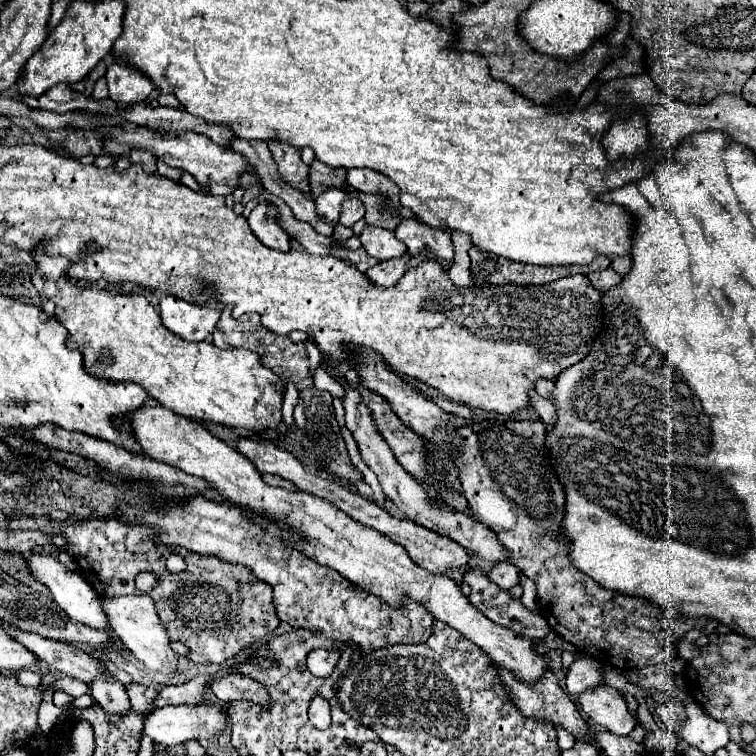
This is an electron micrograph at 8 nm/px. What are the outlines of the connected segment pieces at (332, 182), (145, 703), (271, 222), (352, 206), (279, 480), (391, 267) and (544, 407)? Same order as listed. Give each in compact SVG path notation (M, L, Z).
M312 161L310 165L310 187L312 195L318 197L326 187L346 187L346 169L332 169L330 165L324 165L322 161Z
M132 681L132 683L126 687L126 691L128 691L128 697L130 697L132 709L142 711L142 713L150 713L150 711L152 711L152 701L154 701L156 695L158 695L156 689Z
M270 203L256 205L252 209L252 213L248 215L248 223L250 223L250 229L254 231L254 235L266 247L278 249L278 251L288 251L290 249L288 233L278 223L278 209L276 209L276 205L270 205Z
M348 197L344 203L342 203L342 213L340 213L340 223L346 225L346 227L352 227L358 219L364 217L364 205L360 199L354 199L354 197Z
M262 475L262 479L268 483L268 485L272 485L272 487L284 487L284 489L288 489L288 491L292 491L292 493L296 493L298 491L298 487L294 485L294 483L290 483L290 481L286 481L284 477L280 477L280 475Z
M404 253L404 257L394 257L388 261L378 263L376 267L368 269L366 275L370 281L378 283L378 285L394 285L404 273L406 273L406 265L410 261L410 253Z
M530 391L530 401L532 401L532 407L536 409L536 413L540 415L540 419L544 421L544 425L548 429L552 425L556 425L556 407L552 403L548 403L546 399L542 399L536 391Z

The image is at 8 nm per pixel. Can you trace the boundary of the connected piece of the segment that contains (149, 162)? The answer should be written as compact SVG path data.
M134 149L132 153L128 153L128 157L130 157L130 161L134 165L140 163L144 167L144 171L148 171L148 173L154 173L156 171L156 157L152 157L152 153L142 151L142 149Z

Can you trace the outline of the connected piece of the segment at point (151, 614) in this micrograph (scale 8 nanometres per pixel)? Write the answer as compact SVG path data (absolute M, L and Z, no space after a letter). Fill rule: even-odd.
M124 595L114 599L102 599L102 607L110 619L110 629L120 637L126 649L130 649L148 669L158 673L170 673L178 669L178 655L170 647L166 627L156 615L154 601L148 595Z

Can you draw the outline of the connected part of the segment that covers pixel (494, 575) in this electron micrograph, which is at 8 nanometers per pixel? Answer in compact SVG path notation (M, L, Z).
M496 563L494 569L488 573L490 581L494 581L498 587L502 589L512 589L516 583L518 583L518 577L520 577L520 571L510 565L510 563Z

